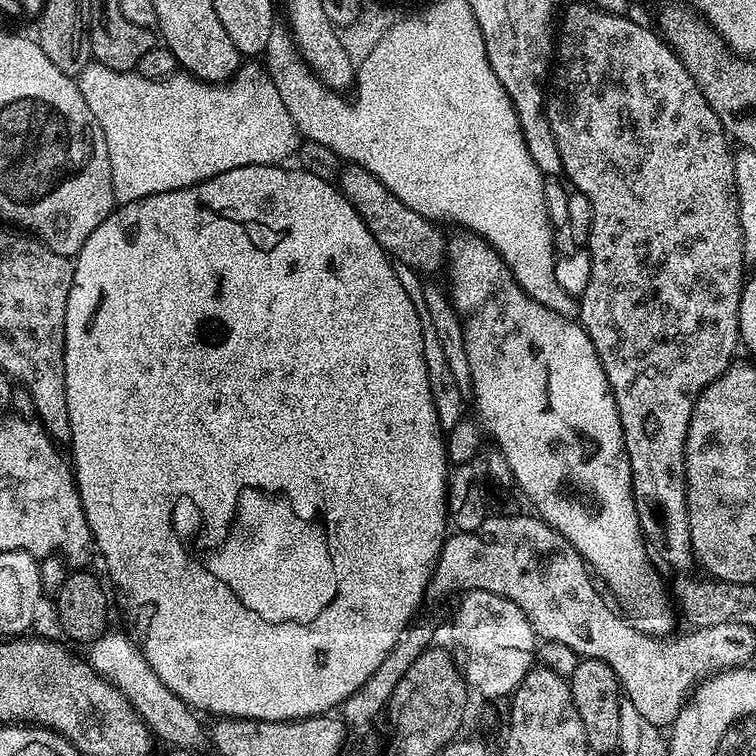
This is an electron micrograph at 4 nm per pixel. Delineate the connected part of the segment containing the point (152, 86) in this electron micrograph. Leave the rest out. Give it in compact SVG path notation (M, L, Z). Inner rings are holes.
M93 62L80 71L78 83L82 98L86 98L86 106L90 106L90 112L94 114L94 118L98 118L98 124L102 126L102 134L106 138L106 146L110 154L114 194L120 204L128 204L132 200L150 194L162 194L170 190L189 188L198 182L214 178L226 170L234 170L242 166L279 165L281 162L287 161L284 159L295 150L296 140L298 141L294 118L290 118L290 110L286 110L285 104L282 103L282 98L278 95L278 86L274 86L274 82L268 77L267 71L261 65L259 68L256 62L245 63L231 80L223 84L207 84L204 80L198 80L196 77L187 74L173 74L167 80L151 80L141 76L136 70L119 72L105 64Z

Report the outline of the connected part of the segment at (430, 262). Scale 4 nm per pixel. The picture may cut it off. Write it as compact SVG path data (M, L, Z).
M355 162L349 164L349 168L344 168L340 172L338 187L344 197L356 207L366 226L389 257L421 274L436 272L440 267L440 270L443 269L448 255L449 241L444 240L444 232L439 228L441 225L435 219L410 210L410 206L399 200L372 172L367 172Z

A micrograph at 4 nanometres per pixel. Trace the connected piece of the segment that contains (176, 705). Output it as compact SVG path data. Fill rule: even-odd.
M105 630L87 645L88 656L86 655L86 660L87 663L91 664L92 671L97 676L101 676L103 680L107 680L109 684L113 684L127 698L130 706L140 715L142 722L148 727L148 731L152 733L157 741L166 740L169 743L168 745L178 748L199 749L198 746L203 740L205 743L206 732L205 729L204 732L200 729L200 722L194 716L196 714L193 709L185 704L183 700L178 699L158 678L158 674L154 674L150 662L146 662L146 658L140 653L140 645L136 643L135 639L127 631L124 632Z

